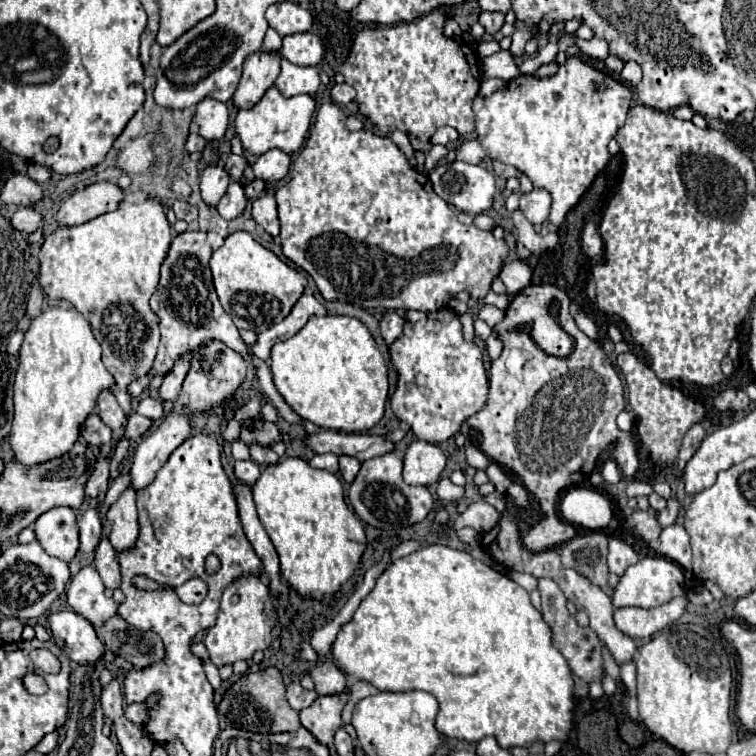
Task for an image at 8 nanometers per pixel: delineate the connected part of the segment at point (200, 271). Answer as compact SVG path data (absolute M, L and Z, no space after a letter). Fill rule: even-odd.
M186 230L182 234L176 234L172 238L170 250L162 262L162 270L160 270L160 282L158 282L158 292L152 294L150 298L150 308L154 310L154 314L160 318L158 326L160 326L160 346L158 346L158 354L154 358L154 372L156 374L168 374L174 366L174 362L186 354L196 350L198 346L202 346L204 342L210 340L220 340L226 346L230 346L232 350L236 350L238 354L244 356L246 362L250 362L254 366L254 374L260 382L260 388L264 392L264 396L276 406L278 414L288 422L288 424L298 424L302 426L308 434L316 432L318 428L308 422L302 420L286 402L284 398L278 394L278 390L274 388L272 382L272 374L270 374L270 366L256 358L252 352L248 352L248 346L244 344L244 340L240 338L238 328L234 326L232 318L224 312L224 308L220 306L220 300L216 296L214 284L212 284L212 272L208 266L212 248L206 242L206 234L200 230Z

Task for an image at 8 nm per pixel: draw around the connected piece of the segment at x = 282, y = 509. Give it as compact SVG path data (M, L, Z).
M284 458L264 468L252 494L258 518L280 556L284 580L304 598L332 602L366 550L364 526L348 510L338 476L310 468L302 458Z

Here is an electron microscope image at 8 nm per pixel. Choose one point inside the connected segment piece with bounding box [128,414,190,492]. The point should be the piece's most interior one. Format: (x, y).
(151, 455)

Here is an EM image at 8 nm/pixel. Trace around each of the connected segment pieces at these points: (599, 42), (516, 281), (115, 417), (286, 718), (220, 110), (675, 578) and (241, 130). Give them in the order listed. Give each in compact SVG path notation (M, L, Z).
M590 38L590 40L576 40L576 46L580 48L582 54L594 58L594 60L604 60L608 56L608 44L602 38Z
M518 258L512 260L500 274L500 278L506 284L510 294L518 294L522 288L530 286L530 276L532 276L530 268L526 266L526 262L522 262Z
M102 392L98 398L98 416L106 426L110 426L114 432L120 432L126 424L126 416L120 410L116 398L112 392Z
M266 668L266 670L260 670L260 672L250 672L250 674L244 674L242 678L238 678L228 690L226 694L222 696L220 704L218 704L218 716L220 716L220 722L224 726L232 726L232 728L240 728L240 730L246 730L246 726L250 728L250 732L260 732L260 734L276 734L276 732L296 732L300 728L300 720L298 720L298 712L290 708L290 704L286 702L286 696L284 696L286 688L284 688L284 680L278 672L278 668Z
M204 98L196 106L194 122L198 124L198 134L206 140L218 140L224 136L228 126L228 108L224 102L214 98Z
M642 558L634 566L630 566L626 574L620 578L620 584L616 586L612 596L612 604L614 608L622 608L622 606L656 608L670 602L670 598L676 596L686 596L682 568L676 562L670 562L668 558Z
M276 86L268 88L268 92L262 96L262 100L254 108L238 110L238 114L236 114L236 134L242 140L244 152L248 152L252 156L266 154L268 150L274 150L274 148L278 148L286 154L298 152L306 142L306 134L310 130L314 110L316 110L316 102L308 94L284 98Z

